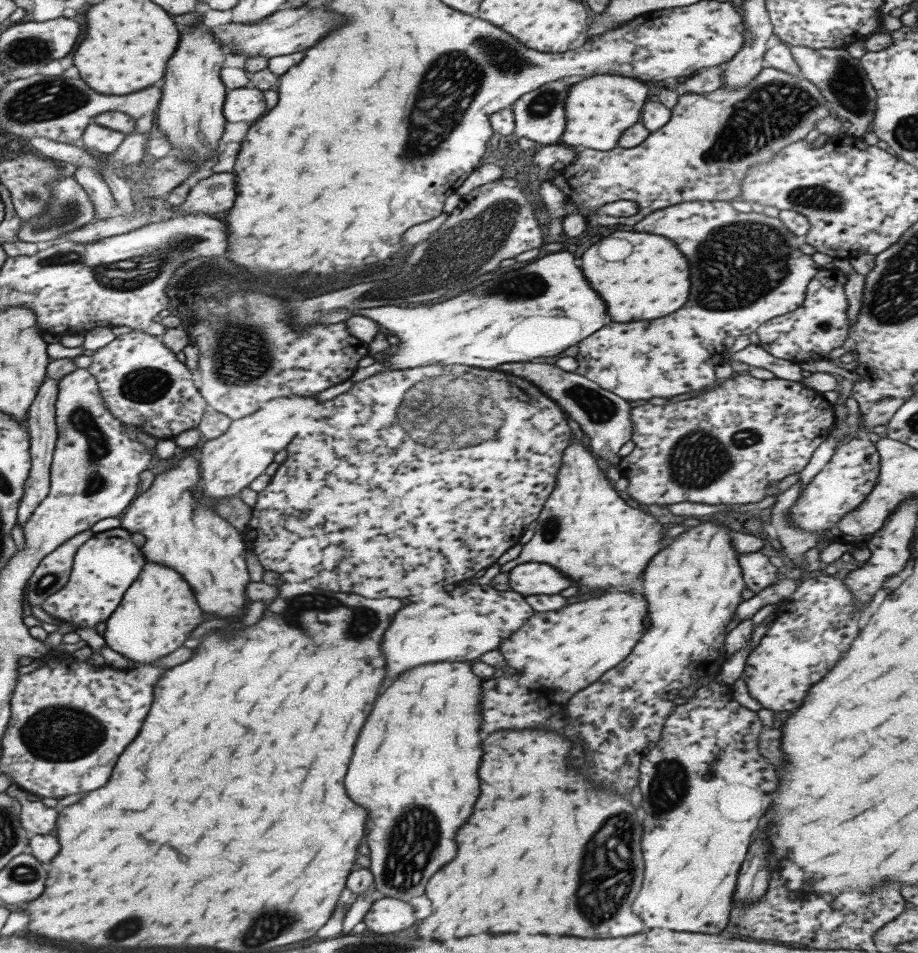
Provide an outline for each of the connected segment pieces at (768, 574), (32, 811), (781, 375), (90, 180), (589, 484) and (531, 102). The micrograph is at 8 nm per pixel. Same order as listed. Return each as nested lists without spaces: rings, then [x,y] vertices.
[[[761,550],[751,554],[739,554],[737,560],[743,570],[745,586],[751,588],[755,594],[777,582],[777,568],[769,564],[769,558],[761,554]]]
[[[11,784],[5,794],[9,798],[15,798],[21,806],[21,814],[19,814],[19,824],[21,824],[21,830],[29,832],[29,834],[49,834],[53,828],[55,828],[55,822],[57,822],[57,814],[59,814],[59,808],[45,808],[41,802],[29,802],[27,800],[27,792],[21,790],[19,786]]]
[[[749,344],[747,348],[731,354],[731,358],[747,364],[749,368],[765,368],[779,380],[791,380],[791,382],[801,382],[801,384],[805,380],[801,376],[803,370],[799,368],[799,364],[793,364],[789,360],[781,360],[781,358],[773,358],[759,344]]]
[[[75,166],[75,180],[79,180],[79,184],[85,188],[85,192],[89,194],[89,200],[93,204],[93,212],[97,214],[95,220],[103,220],[113,216],[117,210],[113,208],[113,198],[111,198],[111,190],[109,186],[103,182],[101,174],[97,170],[85,168],[85,166]]]
[[[571,442],[565,448],[555,488],[545,500],[533,530],[533,538],[523,544],[521,554],[503,564],[499,572],[507,574],[523,562],[543,562],[569,578],[581,594],[591,590],[631,592],[633,586],[629,584],[637,580],[663,542],[663,526],[649,514],[629,508],[623,494],[615,492],[613,482],[597,468],[595,456],[585,452],[579,442]]]
[[[559,78],[553,82],[547,82],[543,86],[539,86],[533,92],[523,94],[513,106],[509,106],[513,110],[515,116],[515,134],[517,138],[529,138],[535,142],[535,146],[555,146],[561,140],[561,134],[565,132],[565,100],[567,100],[567,92],[573,84],[577,84],[581,78]]]

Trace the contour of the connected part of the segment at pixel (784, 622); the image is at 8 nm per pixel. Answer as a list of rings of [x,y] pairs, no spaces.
[[[821,574],[817,578],[805,580],[799,584],[799,588],[785,600],[779,602],[779,608],[775,612],[775,620],[767,628],[767,632],[761,636],[759,644],[751,650],[745,662],[745,672],[743,672],[743,682],[747,684],[747,692],[753,700],[761,704],[761,708],[771,710],[771,712],[781,712],[781,710],[793,710],[799,706],[803,700],[805,692],[809,690],[811,684],[815,684],[839,658],[839,654],[849,646],[849,642],[855,638],[859,630],[859,618],[867,610],[869,602],[863,606],[855,606],[855,596],[847,588],[845,580],[839,580],[835,576]]]

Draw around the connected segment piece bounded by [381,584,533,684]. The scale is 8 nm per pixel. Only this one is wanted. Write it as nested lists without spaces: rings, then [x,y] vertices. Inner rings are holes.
[[[465,584],[445,592],[443,604],[407,604],[393,616],[389,628],[381,636],[381,654],[385,658],[383,682],[393,682],[405,668],[437,664],[437,662],[467,662],[477,660],[485,652],[495,650],[503,638],[521,626],[533,614],[523,594],[499,592],[491,586]]]

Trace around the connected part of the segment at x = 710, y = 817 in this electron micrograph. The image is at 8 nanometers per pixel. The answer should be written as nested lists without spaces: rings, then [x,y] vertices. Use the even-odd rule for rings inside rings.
[[[715,680],[701,686],[693,698],[677,706],[673,714],[667,716],[661,742],[657,742],[657,746],[641,758],[641,776],[637,786],[643,796],[641,808],[645,810],[645,818],[641,820],[641,856],[645,870],[643,884],[631,902],[631,910],[647,928],[703,934],[717,934],[725,928],[729,898],[735,888],[739,864],[743,862],[749,846],[749,836],[769,806],[769,794],[777,786],[773,766],[767,764],[755,748],[765,726],[759,722],[755,712],[739,706],[731,694],[731,686],[721,686]],[[685,880],[693,880],[693,884],[687,884],[685,888]],[[695,916],[697,928],[715,930],[695,930]]]

